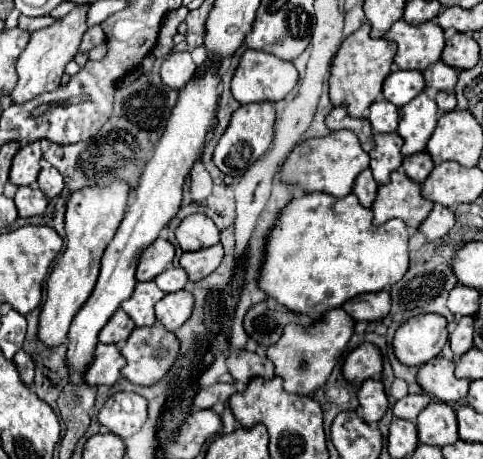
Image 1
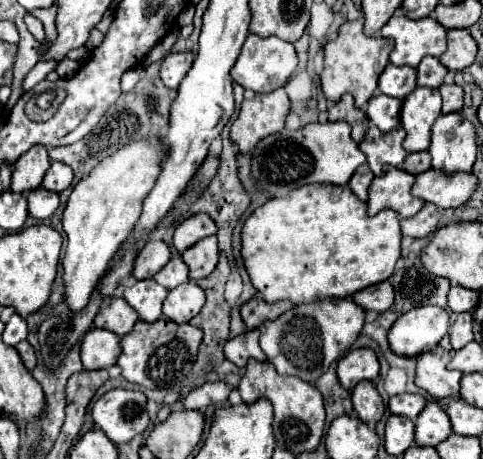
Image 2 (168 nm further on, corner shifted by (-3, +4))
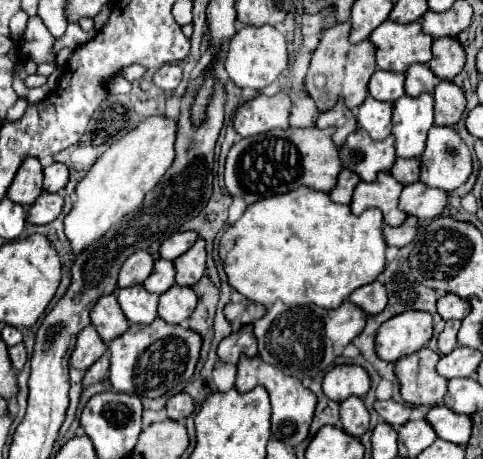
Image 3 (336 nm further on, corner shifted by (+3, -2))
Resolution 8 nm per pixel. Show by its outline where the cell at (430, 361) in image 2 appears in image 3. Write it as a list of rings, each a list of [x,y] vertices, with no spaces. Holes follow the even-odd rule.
[[[420,349],[396,361],[402,399],[410,405],[440,405],[446,395],[448,379],[436,371],[440,355],[430,349]]]

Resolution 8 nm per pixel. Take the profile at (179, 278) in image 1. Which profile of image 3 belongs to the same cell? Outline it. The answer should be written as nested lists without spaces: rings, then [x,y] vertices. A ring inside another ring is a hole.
[[[160,259],[160,261],[156,261],[152,275],[144,281],[144,287],[146,287],[148,291],[152,291],[152,293],[162,295],[162,293],[166,293],[166,291],[176,283],[176,281],[174,281],[174,275],[176,275],[176,271],[174,271],[172,261]]]

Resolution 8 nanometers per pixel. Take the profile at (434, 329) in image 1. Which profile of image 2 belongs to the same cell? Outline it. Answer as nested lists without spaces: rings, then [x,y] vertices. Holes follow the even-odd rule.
[[[414,307],[388,329],[388,343],[396,355],[416,357],[434,349],[448,331],[448,313],[438,307]]]

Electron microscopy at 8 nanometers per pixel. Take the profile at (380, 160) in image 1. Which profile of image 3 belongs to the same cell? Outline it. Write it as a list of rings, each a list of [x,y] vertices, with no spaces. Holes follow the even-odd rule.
[[[356,129],[340,147],[340,155],[346,169],[356,171],[362,181],[374,181],[380,171],[390,171],[396,161],[394,137],[374,141],[364,129]]]

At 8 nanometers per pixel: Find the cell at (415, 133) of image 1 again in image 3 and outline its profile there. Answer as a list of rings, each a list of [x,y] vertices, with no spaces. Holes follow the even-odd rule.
[[[430,93],[418,97],[404,95],[394,103],[394,127],[396,155],[398,157],[422,157],[426,133],[434,125],[434,99]]]

